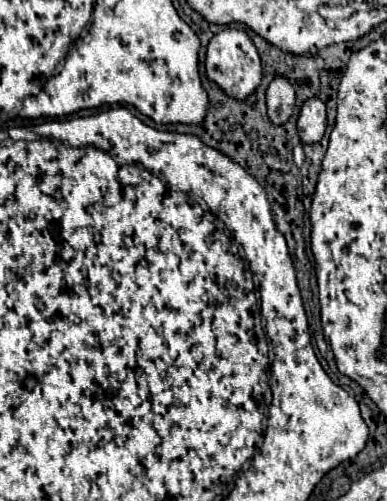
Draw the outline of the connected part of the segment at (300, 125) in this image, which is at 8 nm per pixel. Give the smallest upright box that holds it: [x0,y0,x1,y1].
[297,98,327,144]

